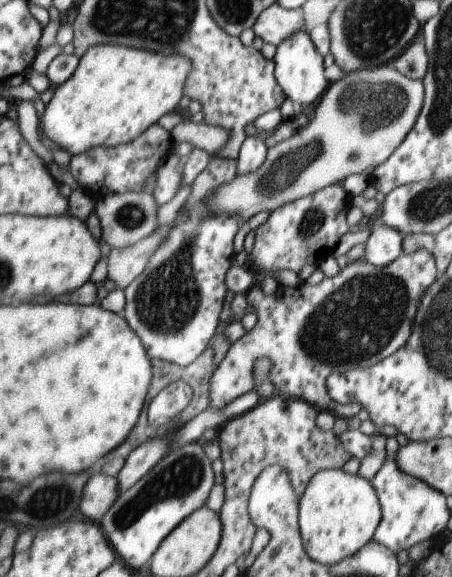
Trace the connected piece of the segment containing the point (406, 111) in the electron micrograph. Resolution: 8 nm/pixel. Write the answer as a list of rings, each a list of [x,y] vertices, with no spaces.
[[[391,63],[375,68],[362,68],[345,73],[327,88],[322,100],[314,108],[314,117],[308,124],[293,132],[289,138],[266,148],[263,164],[249,174],[234,176],[227,184],[221,184],[207,198],[207,208],[215,216],[219,212],[239,214],[248,220],[259,212],[271,212],[276,208],[313,194],[321,188],[341,183],[346,176],[363,173],[367,166],[377,166],[387,160],[402,143],[417,122],[419,111],[425,99],[425,86],[422,81],[410,79],[395,70]]]

